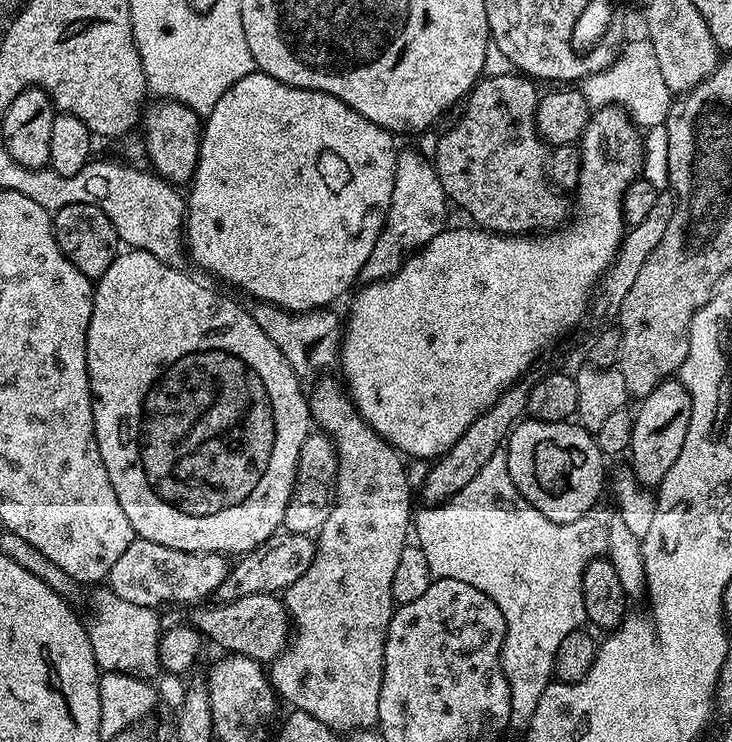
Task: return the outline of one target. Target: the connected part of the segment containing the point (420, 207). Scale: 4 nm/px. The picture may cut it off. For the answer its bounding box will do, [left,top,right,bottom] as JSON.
[359,151,450,282]

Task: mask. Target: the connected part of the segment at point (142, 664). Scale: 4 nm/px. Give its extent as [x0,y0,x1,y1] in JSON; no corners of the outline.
[86,586,162,681]

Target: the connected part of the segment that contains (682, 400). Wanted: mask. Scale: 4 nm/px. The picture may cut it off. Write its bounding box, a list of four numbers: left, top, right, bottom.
[630,378,692,490]

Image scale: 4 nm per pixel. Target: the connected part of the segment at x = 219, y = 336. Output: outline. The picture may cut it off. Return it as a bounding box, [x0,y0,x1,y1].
[86,250,310,554]

